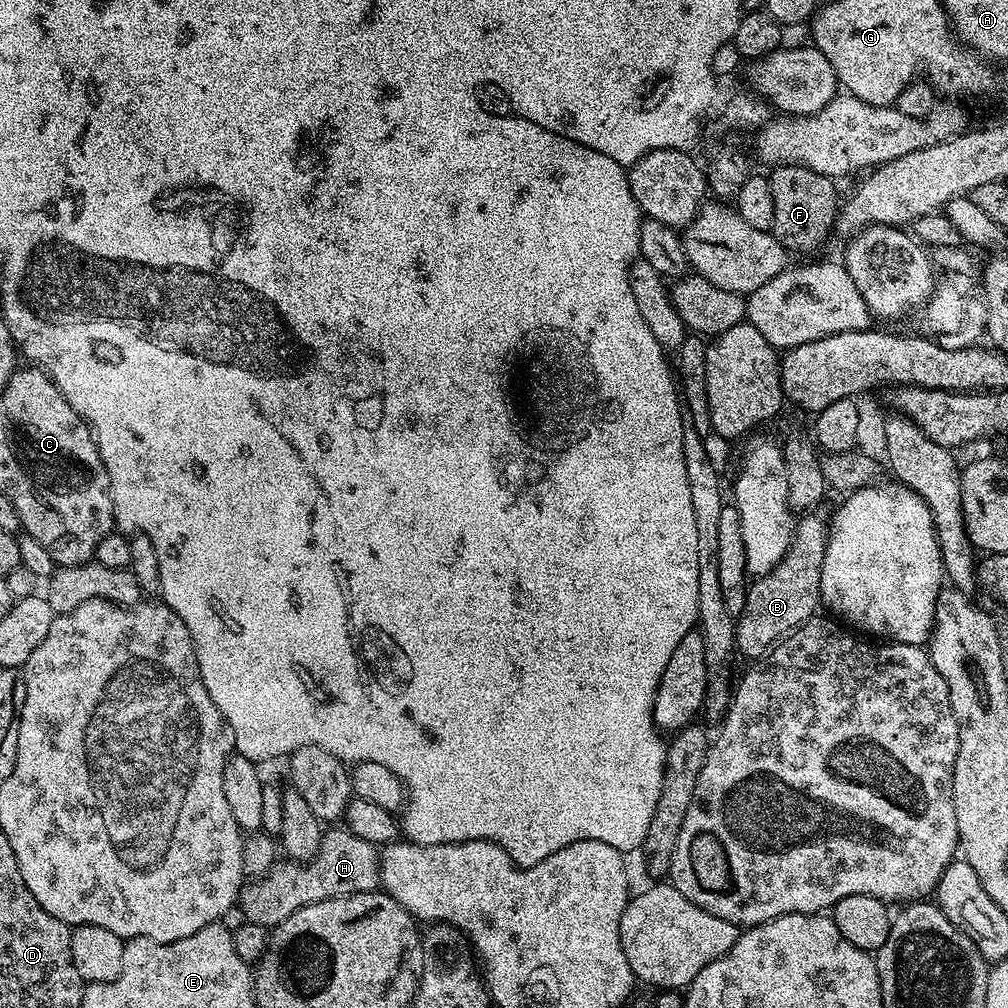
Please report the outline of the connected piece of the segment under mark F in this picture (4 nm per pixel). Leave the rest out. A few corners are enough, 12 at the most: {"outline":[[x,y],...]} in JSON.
{"outline":[[801,164],[771,169],[771,233],[789,253],[833,235],[833,177]]}

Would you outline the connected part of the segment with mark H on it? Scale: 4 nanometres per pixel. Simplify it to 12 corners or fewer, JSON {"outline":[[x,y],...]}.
{"outline":[[332,826],[312,860],[240,890],[247,923],[380,887],[377,845]]}

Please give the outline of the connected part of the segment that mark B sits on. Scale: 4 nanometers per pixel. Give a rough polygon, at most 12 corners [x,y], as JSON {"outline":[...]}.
{"outline":[[829,509],[751,581],[736,652],[764,659],[821,607]]}

